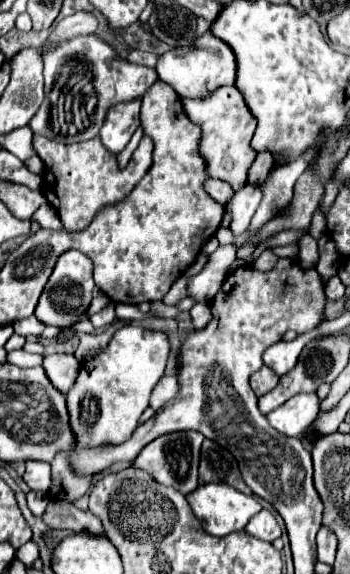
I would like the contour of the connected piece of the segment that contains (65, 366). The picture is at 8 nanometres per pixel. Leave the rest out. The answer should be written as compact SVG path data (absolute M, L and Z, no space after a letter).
M53 354L43 360L43 368L53 386L63 394L67 394L67 390L73 386L77 378L79 360L73 354Z

